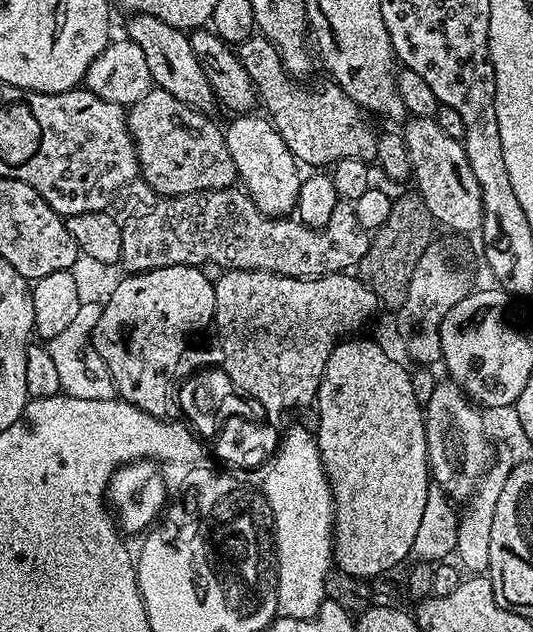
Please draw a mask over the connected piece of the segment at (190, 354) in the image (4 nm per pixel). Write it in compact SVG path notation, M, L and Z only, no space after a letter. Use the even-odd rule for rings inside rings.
M166 266L120 277L115 291L99 310L93 344L113 376L118 397L154 418L174 419L180 413L177 399L182 383L196 371L218 367L223 361L222 349L217 348L212 334L215 284L203 274L197 266Z

